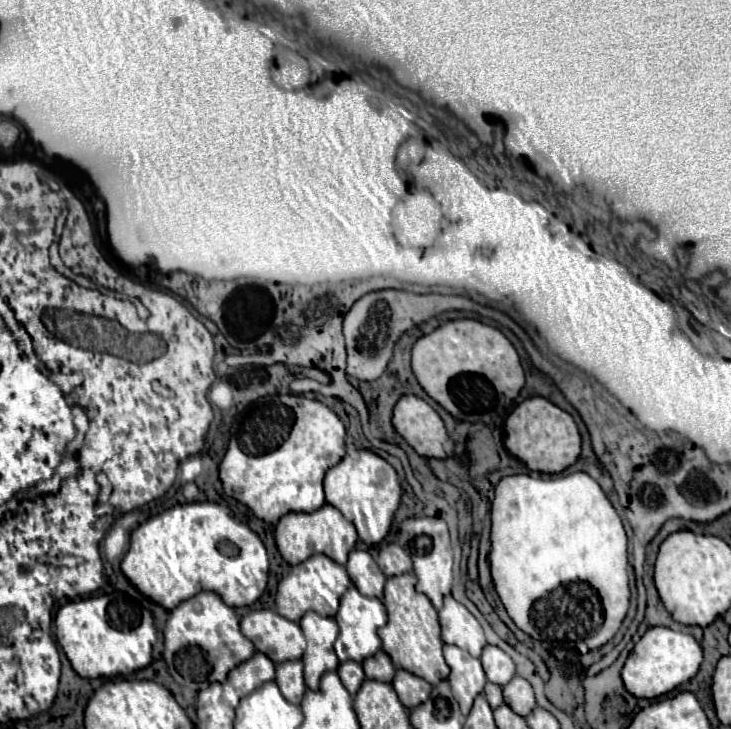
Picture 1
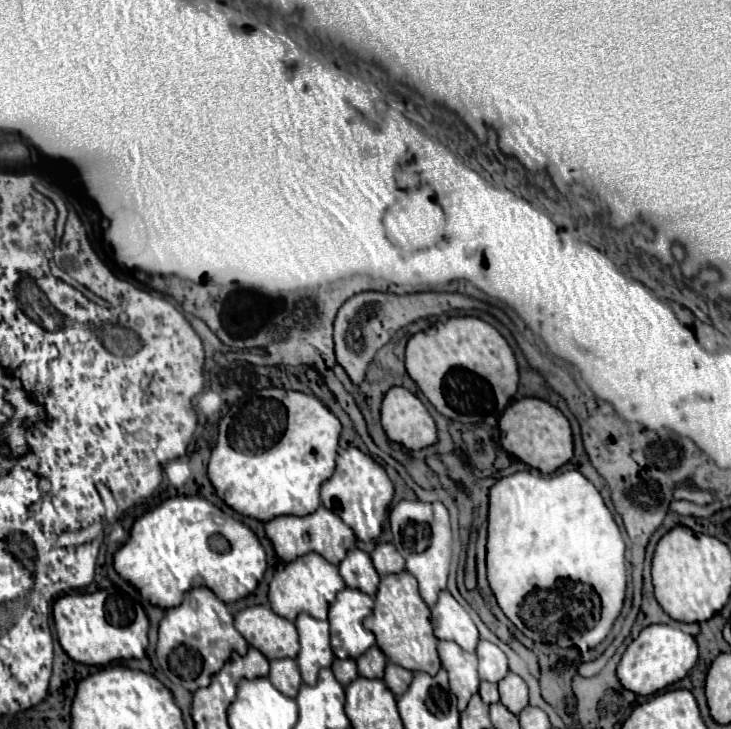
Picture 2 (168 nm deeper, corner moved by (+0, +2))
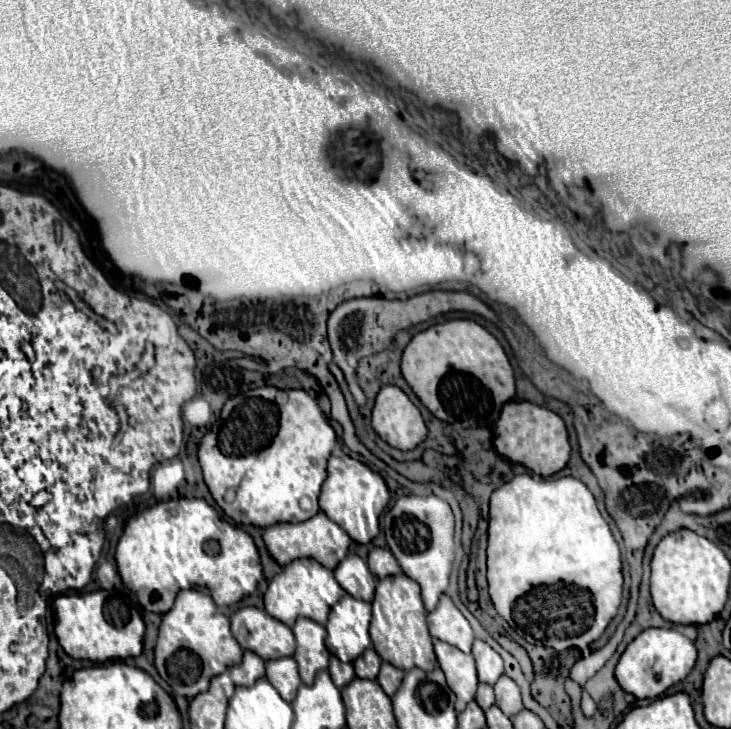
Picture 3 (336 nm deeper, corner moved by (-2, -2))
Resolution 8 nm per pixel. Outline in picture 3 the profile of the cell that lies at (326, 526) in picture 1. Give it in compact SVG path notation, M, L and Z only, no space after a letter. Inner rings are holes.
M318 512L316 516L312 516L312 518L304 520L304 522L298 522L298 524L282 522L282 524L268 526L264 530L264 544L266 544L268 552L272 554L272 558L280 566L290 564L296 558L314 558L324 568L334 570L344 560L344 556L348 554L350 542L352 542L350 536L336 522L332 522L324 512Z

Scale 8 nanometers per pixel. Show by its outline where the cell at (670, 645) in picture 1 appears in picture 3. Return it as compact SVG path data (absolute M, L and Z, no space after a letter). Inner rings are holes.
M646 628L624 650L616 664L618 684L636 698L656 698L672 684L684 680L696 664L696 648L674 628Z

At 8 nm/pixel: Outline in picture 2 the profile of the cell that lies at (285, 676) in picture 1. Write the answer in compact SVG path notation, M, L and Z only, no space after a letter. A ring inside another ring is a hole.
M292 658L272 660L268 678L284 696L290 696L290 698L296 698L296 694L298 694L298 690L302 686L298 664Z

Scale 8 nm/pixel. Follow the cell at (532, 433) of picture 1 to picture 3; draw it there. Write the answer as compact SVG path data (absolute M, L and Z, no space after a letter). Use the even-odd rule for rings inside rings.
M508 402L504 404L494 428L494 446L498 454L510 462L518 462L530 468L534 474L552 476L562 470L570 458L568 432L562 418L532 402Z

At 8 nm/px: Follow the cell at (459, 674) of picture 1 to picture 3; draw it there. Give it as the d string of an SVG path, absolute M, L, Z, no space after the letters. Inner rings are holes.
M434 640L434 652L450 690L456 694L456 712L462 712L474 700L478 678L474 658L442 640Z

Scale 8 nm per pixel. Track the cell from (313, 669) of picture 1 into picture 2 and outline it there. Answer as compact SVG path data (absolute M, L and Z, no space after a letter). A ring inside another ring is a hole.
M300 614L296 618L296 628L300 636L296 662L304 684L314 686L320 668L332 666L334 660L334 652L330 648L330 624L326 620L316 620L310 614Z

